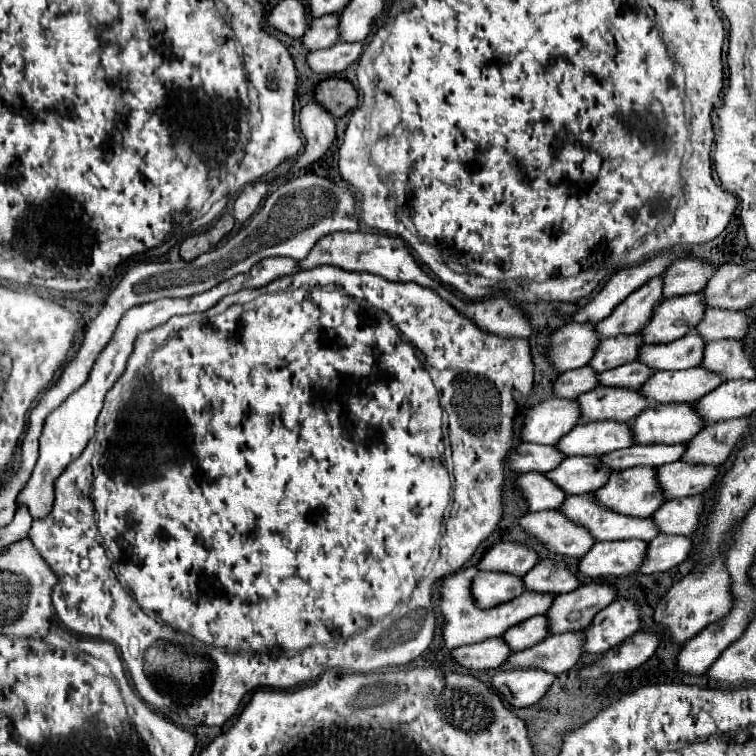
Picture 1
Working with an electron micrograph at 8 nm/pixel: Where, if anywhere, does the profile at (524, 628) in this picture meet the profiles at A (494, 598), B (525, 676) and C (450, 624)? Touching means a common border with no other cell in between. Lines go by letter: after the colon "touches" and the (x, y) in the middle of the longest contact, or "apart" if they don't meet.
A: apart
B: apart
C: touches (520, 622)

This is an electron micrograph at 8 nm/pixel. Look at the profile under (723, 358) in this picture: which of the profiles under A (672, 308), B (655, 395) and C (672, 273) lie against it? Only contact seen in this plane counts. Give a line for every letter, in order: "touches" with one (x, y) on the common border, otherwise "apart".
A: apart
B: touches (712, 372)
C: apart

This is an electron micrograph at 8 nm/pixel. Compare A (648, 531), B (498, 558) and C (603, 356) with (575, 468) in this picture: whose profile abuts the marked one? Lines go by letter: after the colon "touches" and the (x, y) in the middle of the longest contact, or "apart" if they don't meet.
A: touches (579, 494)
B: apart
C: apart

